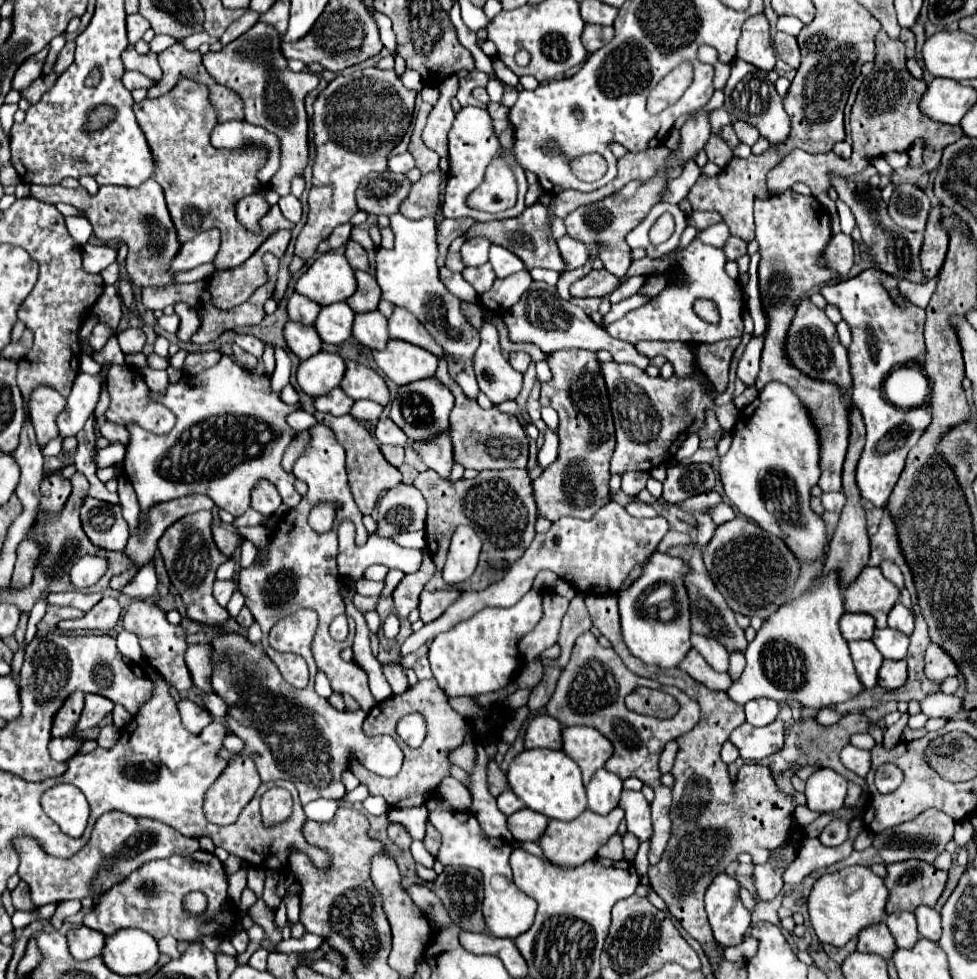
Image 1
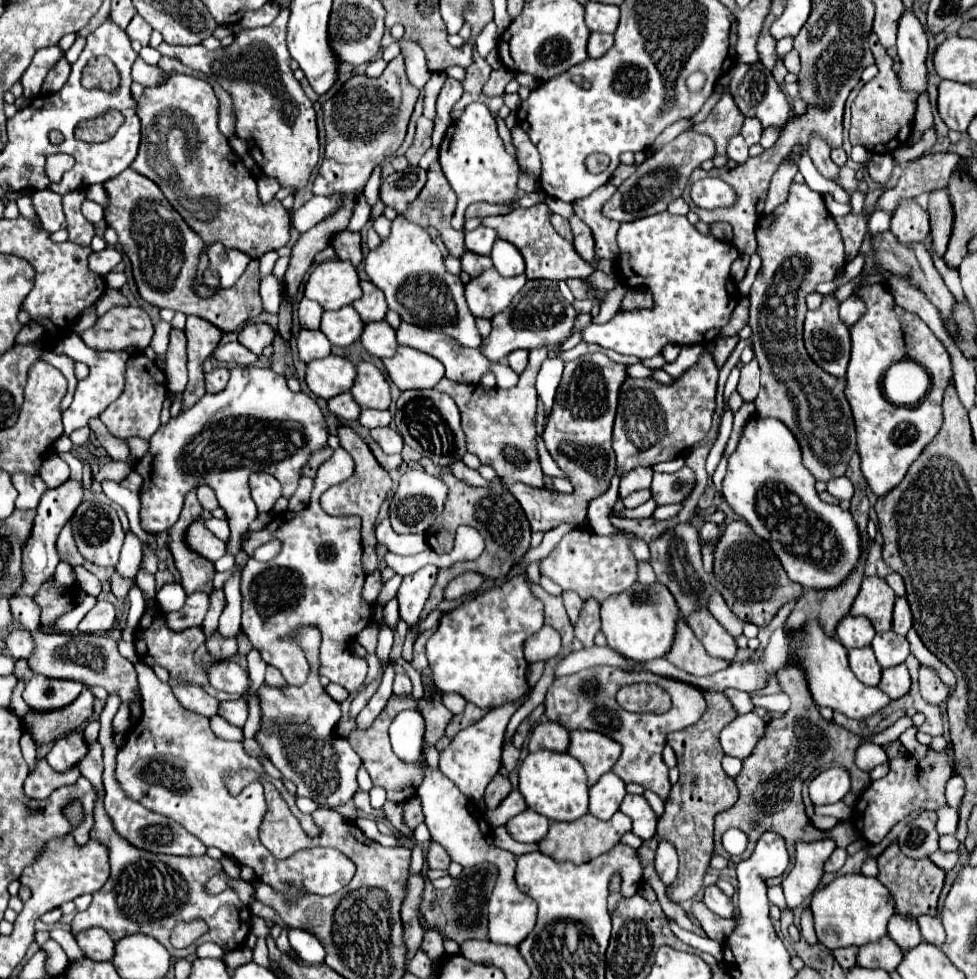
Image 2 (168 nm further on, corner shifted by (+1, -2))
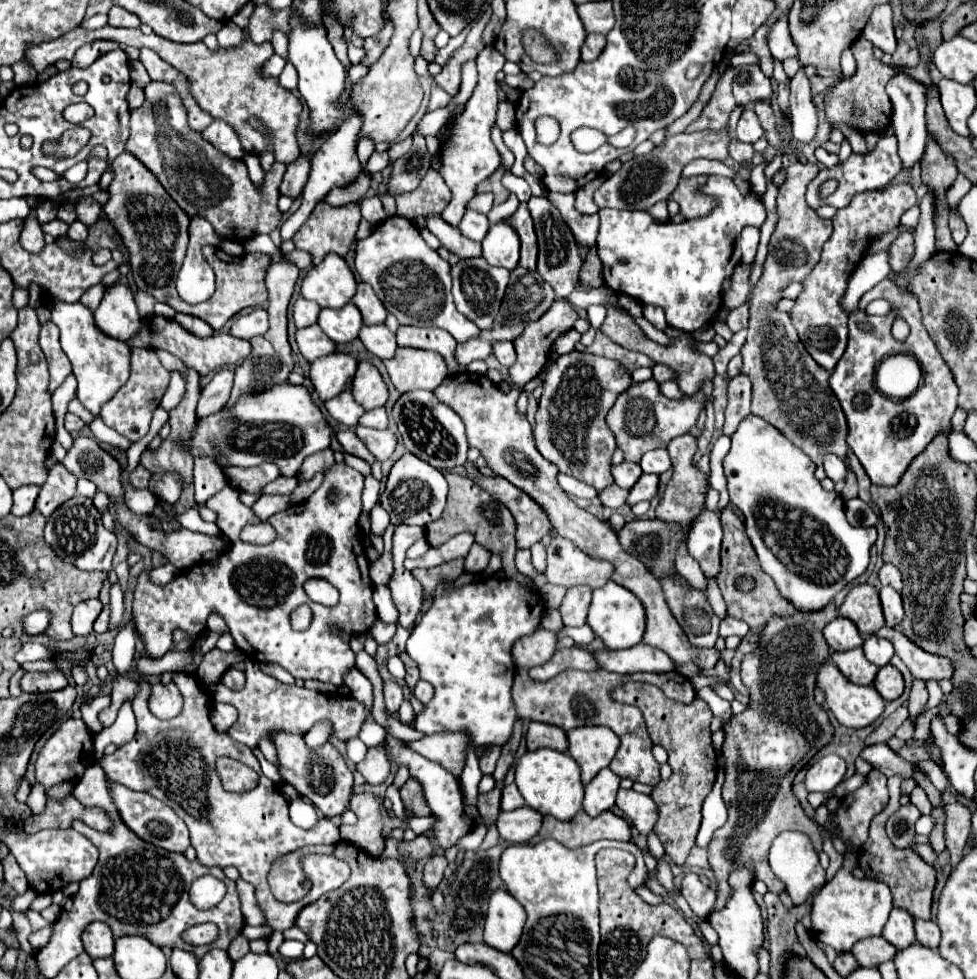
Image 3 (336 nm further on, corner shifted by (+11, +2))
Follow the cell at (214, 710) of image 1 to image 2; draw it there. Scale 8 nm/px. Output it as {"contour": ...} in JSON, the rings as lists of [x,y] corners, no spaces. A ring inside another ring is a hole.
{"contour":[[[245,698],[221,702],[221,704],[219,704],[219,716],[223,716],[223,718],[225,718],[227,722],[231,722],[233,726],[243,728],[243,724],[247,722],[247,716],[249,716],[249,708],[247,708]]]}

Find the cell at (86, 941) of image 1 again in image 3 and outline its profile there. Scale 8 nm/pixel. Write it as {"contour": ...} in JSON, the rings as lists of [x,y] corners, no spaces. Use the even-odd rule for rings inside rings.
{"contour":[[[91,922],[91,924],[83,930],[81,940],[83,940],[85,952],[87,952],[93,960],[113,954],[115,938],[113,938],[109,926],[103,924],[103,922]]]}

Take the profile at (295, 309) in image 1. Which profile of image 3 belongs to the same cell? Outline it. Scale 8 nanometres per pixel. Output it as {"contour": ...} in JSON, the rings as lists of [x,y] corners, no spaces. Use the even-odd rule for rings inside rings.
{"contour":[[[299,298],[293,306],[293,320],[295,320],[295,326],[297,328],[307,328],[311,324],[317,322],[317,314],[319,314],[319,304],[311,302],[311,300],[305,300],[305,298]]]}

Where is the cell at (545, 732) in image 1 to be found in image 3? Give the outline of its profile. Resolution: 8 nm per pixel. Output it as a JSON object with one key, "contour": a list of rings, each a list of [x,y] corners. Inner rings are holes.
{"contour":[[[543,722],[529,724],[525,742],[527,742],[527,750],[537,750],[537,748],[555,748],[559,752],[567,750],[565,730],[551,724],[543,724]]]}

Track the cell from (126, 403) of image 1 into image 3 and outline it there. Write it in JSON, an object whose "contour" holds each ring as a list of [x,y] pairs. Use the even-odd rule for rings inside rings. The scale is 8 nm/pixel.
{"contour":[[[131,348],[131,376],[127,384],[121,386],[119,392],[109,402],[103,404],[101,410],[103,422],[131,442],[141,440],[149,432],[153,410],[159,406],[167,384],[169,384],[169,370],[161,366],[155,352],[149,348]]]}

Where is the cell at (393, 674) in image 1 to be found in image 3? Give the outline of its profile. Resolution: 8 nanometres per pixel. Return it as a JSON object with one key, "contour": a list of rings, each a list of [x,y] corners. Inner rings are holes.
{"contour":[[[387,680],[387,682],[383,682],[383,694],[385,694],[387,710],[397,712],[399,706],[401,706],[401,702],[403,702],[403,690],[401,690],[401,686],[395,680]]]}

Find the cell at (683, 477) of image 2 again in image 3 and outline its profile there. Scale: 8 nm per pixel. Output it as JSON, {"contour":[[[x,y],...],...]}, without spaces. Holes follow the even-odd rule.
{"contour":[[[641,474],[637,484],[629,490],[627,504],[633,506],[641,500],[653,500],[657,496],[657,488],[659,488],[659,476],[657,474]]]}

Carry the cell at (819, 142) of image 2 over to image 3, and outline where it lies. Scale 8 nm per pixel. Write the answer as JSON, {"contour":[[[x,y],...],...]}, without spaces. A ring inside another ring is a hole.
{"contour":[[[801,70],[791,78],[791,124],[799,142],[811,142],[817,134],[817,110],[811,102],[809,80]]]}

